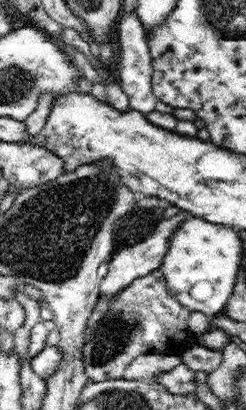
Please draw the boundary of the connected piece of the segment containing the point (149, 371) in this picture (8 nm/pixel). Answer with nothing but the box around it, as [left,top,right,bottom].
[123,353,182,382]

